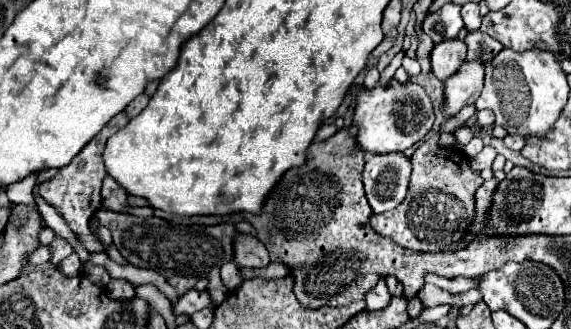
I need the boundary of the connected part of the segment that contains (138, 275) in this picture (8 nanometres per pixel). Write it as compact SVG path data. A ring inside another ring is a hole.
M105 252L91 254L91 262L106 268L111 278L125 279L133 285L153 284L170 300L178 300L175 287L153 270L137 268L131 264L121 266L110 259Z

